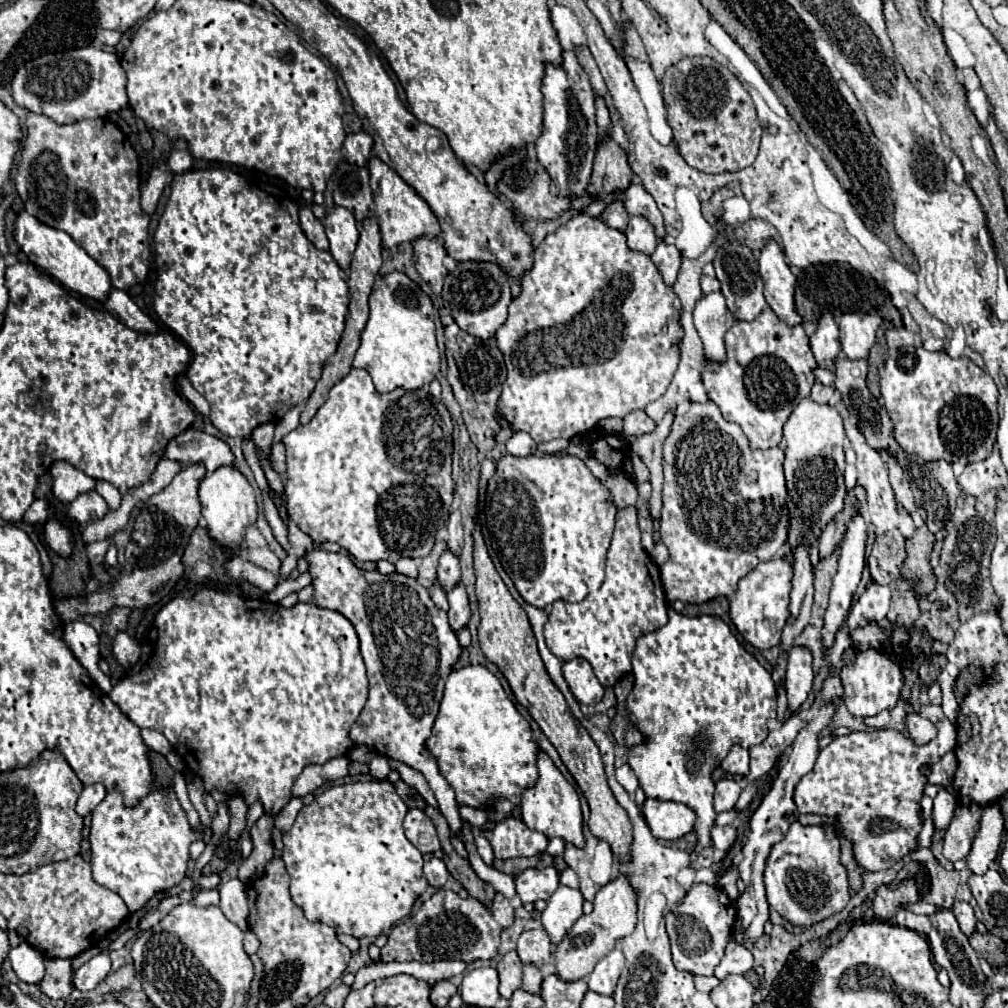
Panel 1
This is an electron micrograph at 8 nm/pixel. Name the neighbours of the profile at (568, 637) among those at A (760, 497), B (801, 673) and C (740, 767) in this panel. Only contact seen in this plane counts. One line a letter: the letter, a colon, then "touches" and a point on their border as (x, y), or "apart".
A: touches (663, 585)
B: apart
C: apart

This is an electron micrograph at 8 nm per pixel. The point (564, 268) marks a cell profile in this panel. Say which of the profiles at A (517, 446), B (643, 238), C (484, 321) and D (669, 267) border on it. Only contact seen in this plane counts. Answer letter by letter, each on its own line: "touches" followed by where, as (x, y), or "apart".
A: touches (527, 433)
B: touches (632, 249)
C: touches (505, 320)
D: touches (659, 273)

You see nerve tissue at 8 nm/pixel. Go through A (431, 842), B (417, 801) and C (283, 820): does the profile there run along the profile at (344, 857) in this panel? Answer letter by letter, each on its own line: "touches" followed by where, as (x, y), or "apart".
A: touches (407, 837)
B: touches (399, 796)
C: touches (295, 820)

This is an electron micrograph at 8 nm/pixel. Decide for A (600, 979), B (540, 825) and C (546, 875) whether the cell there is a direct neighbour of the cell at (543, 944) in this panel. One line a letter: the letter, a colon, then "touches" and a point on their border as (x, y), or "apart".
A: apart
B: apart
C: apart

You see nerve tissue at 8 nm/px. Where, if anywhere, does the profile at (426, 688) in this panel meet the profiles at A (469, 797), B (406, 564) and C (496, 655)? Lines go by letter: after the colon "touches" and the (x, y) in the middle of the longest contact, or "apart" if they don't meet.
A: touches (432, 755)
B: touches (405, 575)
C: apart

